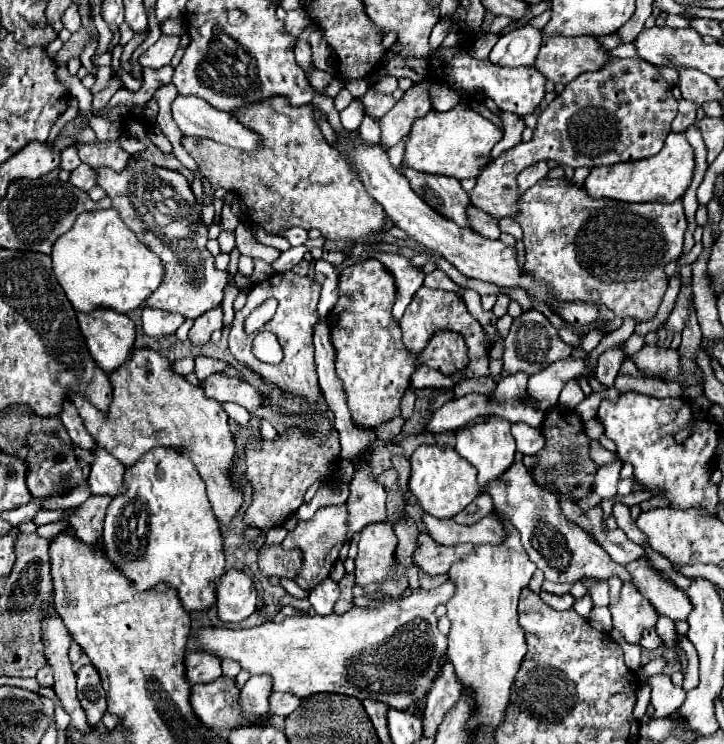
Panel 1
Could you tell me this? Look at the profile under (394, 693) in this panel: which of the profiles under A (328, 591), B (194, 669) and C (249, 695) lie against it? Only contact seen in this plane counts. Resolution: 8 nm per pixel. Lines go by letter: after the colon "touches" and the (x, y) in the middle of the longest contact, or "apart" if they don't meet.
A: touches (324, 614)
B: touches (210, 653)
C: touches (268, 675)

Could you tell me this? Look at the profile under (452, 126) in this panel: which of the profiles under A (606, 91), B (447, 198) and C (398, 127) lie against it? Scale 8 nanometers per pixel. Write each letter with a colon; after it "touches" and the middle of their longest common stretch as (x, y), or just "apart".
A: touches (483, 167)
B: touches (431, 173)
C: touches (416, 120)

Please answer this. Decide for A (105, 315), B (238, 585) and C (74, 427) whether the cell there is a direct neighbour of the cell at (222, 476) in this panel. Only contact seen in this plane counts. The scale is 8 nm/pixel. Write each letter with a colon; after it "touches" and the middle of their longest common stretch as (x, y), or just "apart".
A: touches (125, 363)
B: apart
C: touches (82, 421)

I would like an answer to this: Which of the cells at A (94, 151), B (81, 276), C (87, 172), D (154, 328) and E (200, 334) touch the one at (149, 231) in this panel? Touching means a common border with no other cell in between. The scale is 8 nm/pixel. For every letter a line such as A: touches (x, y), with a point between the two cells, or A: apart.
A: touches (112, 168)
B: touches (146, 247)
C: touches (95, 176)
D: touches (166, 311)
E: touches (207, 311)

